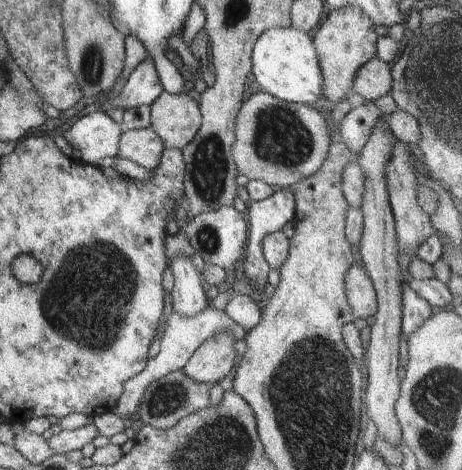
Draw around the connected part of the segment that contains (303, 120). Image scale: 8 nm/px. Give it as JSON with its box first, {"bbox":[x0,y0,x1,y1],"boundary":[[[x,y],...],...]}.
{"bbox":[231,90,332,190],"boundary":[[[261,90],[249,96],[249,99],[241,105],[235,125],[235,143],[231,147],[233,161],[237,165],[238,173],[245,175],[247,179],[262,181],[274,190],[289,189],[319,171],[327,159],[329,145],[332,142],[331,130],[319,108],[284,102]]]}

